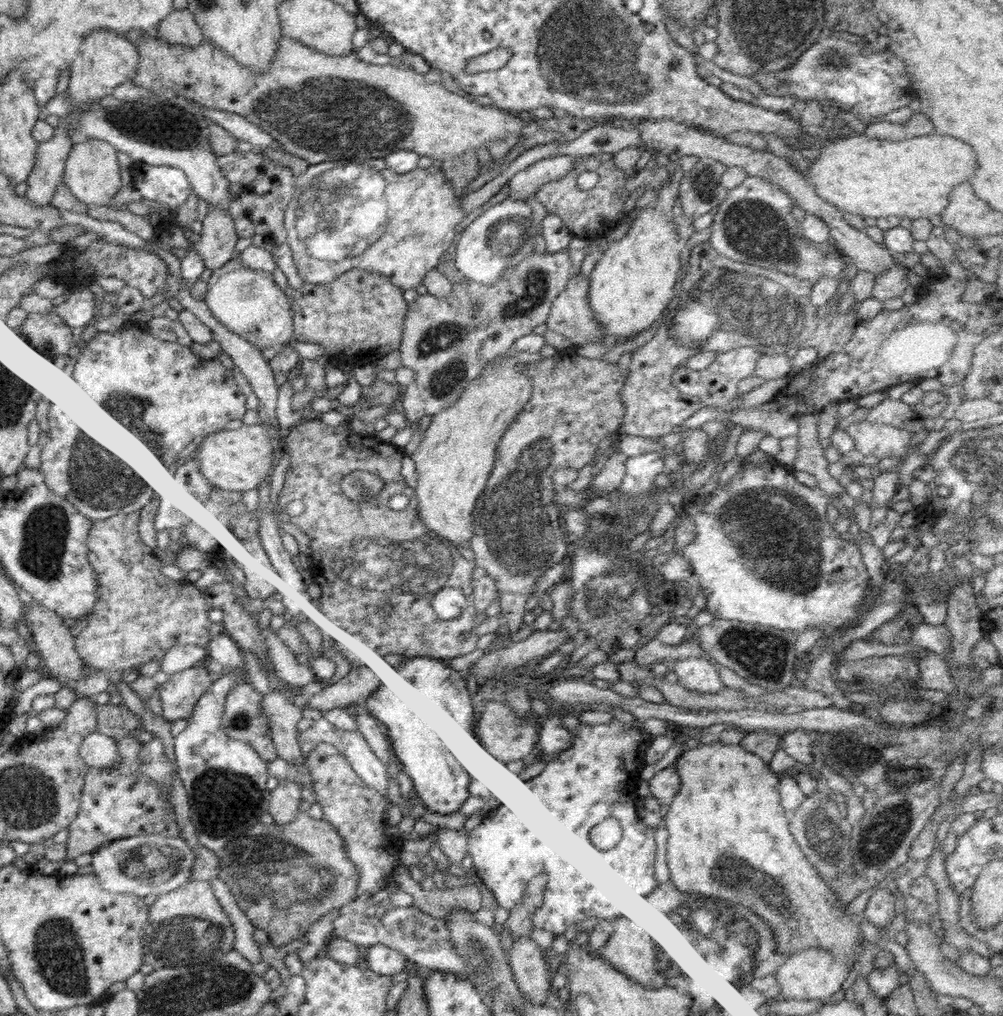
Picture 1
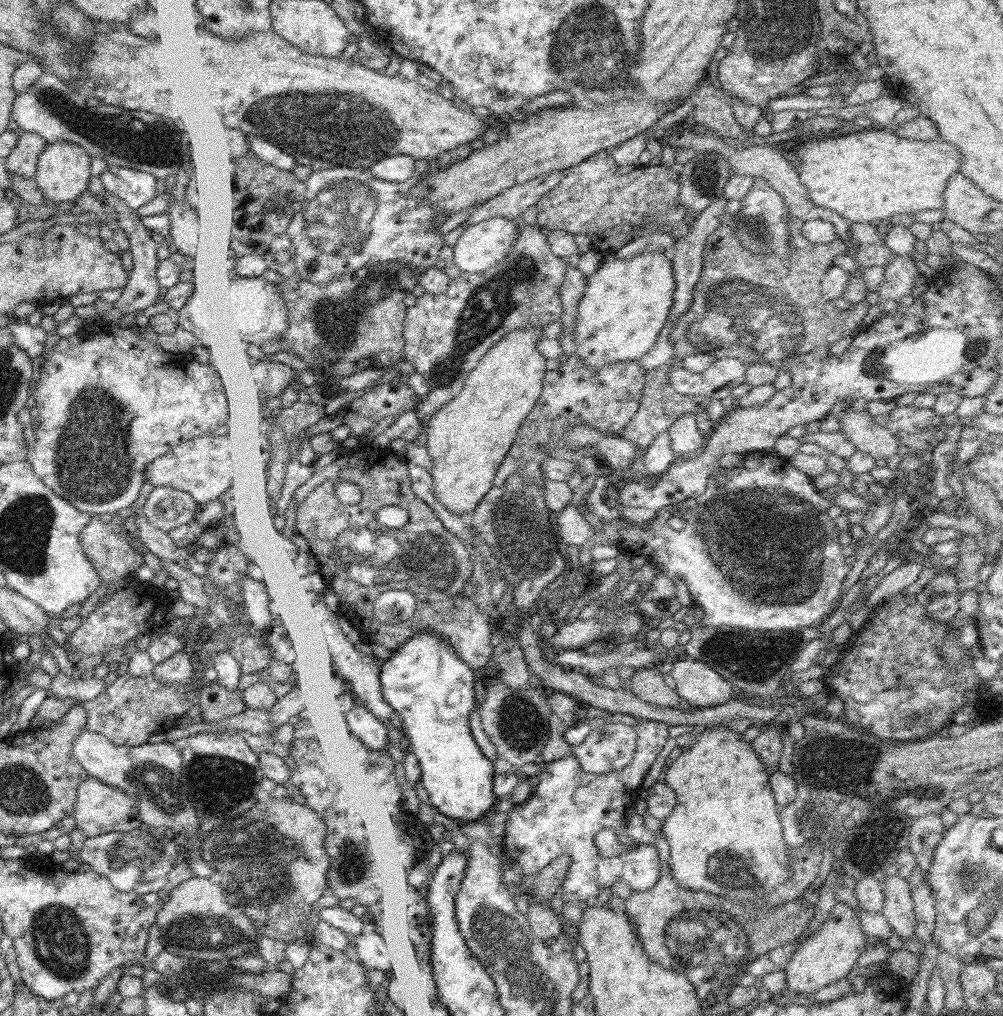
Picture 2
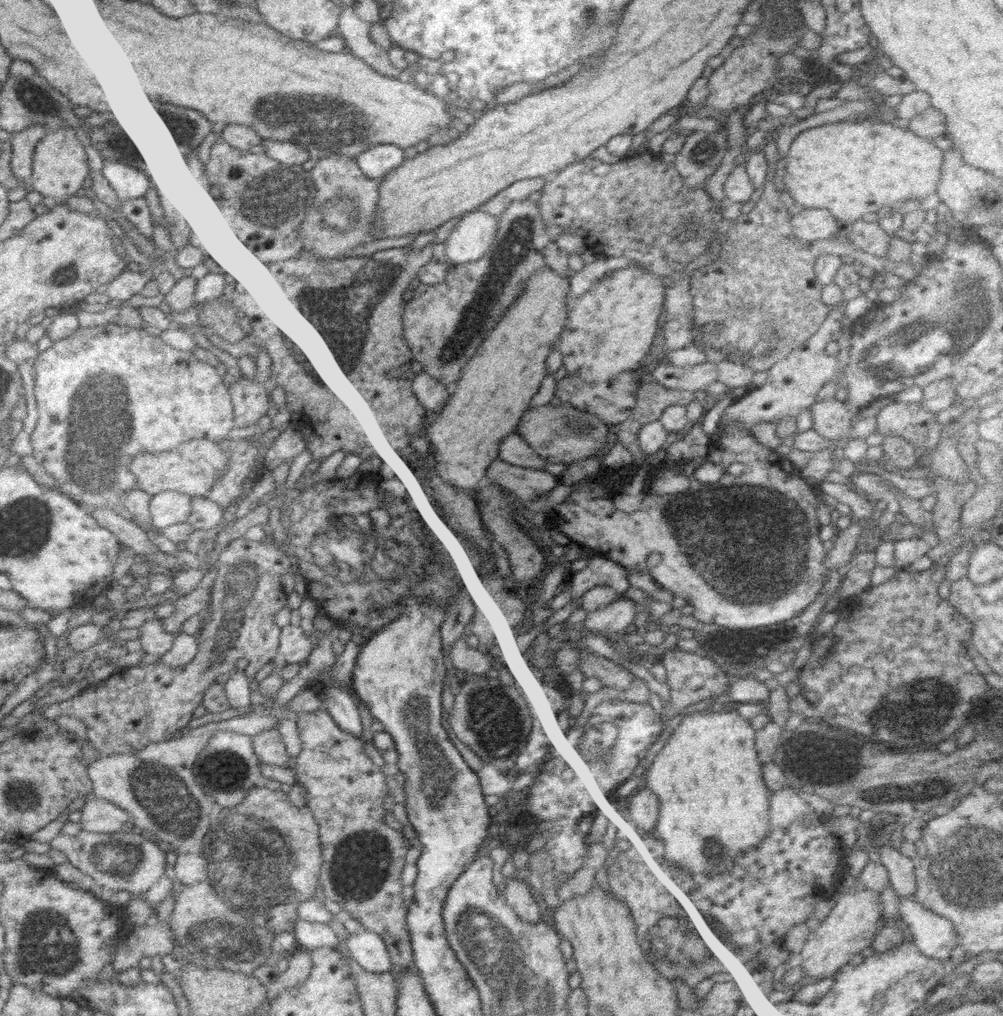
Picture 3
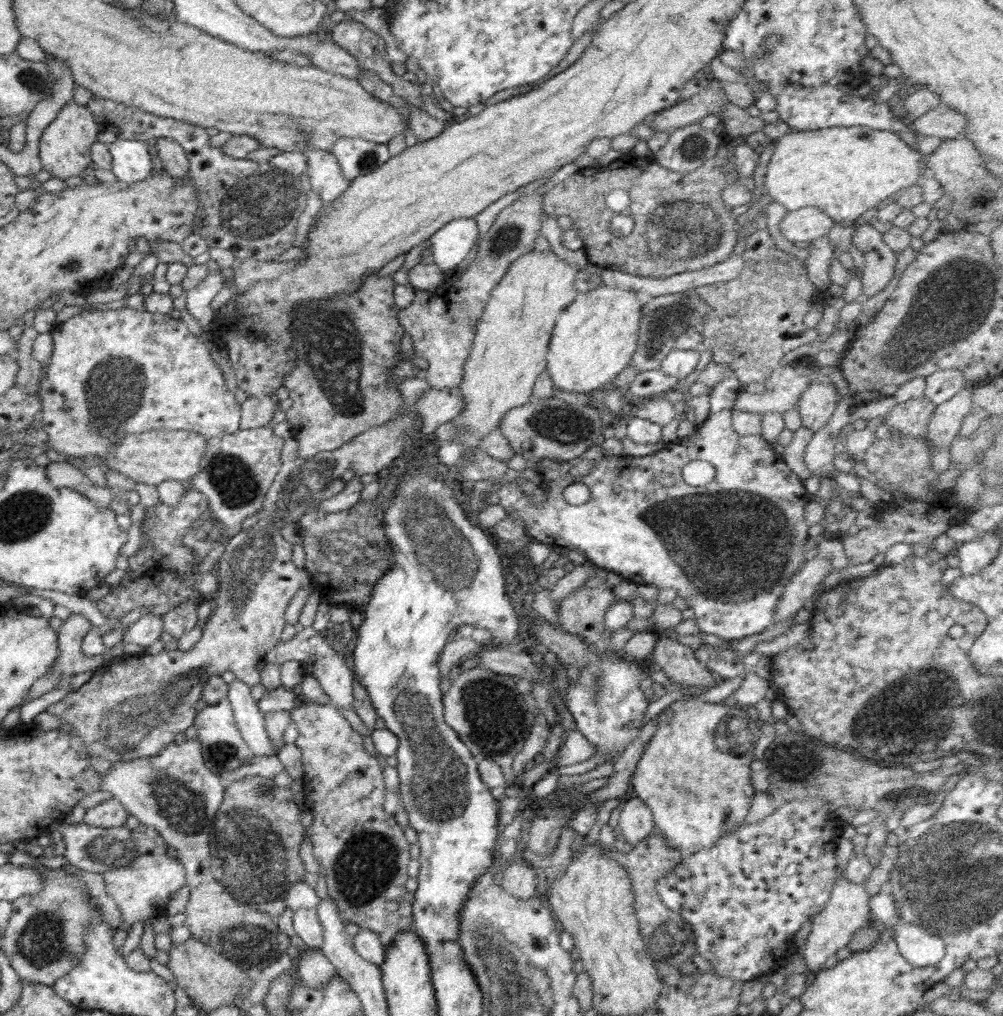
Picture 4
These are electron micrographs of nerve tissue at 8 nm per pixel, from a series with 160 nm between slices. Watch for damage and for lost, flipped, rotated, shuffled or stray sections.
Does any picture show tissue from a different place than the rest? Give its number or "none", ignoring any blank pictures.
none

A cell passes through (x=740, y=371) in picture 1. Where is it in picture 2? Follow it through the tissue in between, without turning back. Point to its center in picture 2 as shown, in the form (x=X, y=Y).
(x=725, y=375)

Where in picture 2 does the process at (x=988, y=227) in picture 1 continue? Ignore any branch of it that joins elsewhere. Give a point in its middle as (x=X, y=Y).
(x=967, y=205)

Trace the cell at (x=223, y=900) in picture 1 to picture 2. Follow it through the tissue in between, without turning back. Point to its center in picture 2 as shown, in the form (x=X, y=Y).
(x=152, y=774)

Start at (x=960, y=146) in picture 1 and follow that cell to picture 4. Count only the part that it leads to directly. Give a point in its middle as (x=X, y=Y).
(x=845, y=171)

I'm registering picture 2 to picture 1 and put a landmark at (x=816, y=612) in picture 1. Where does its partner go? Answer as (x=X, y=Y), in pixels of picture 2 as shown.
(x=817, y=623)

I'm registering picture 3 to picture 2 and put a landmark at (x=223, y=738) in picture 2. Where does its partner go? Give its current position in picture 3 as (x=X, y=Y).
(x=230, y=739)

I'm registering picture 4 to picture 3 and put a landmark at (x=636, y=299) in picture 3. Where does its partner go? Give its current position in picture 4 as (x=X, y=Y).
(x=629, y=304)

